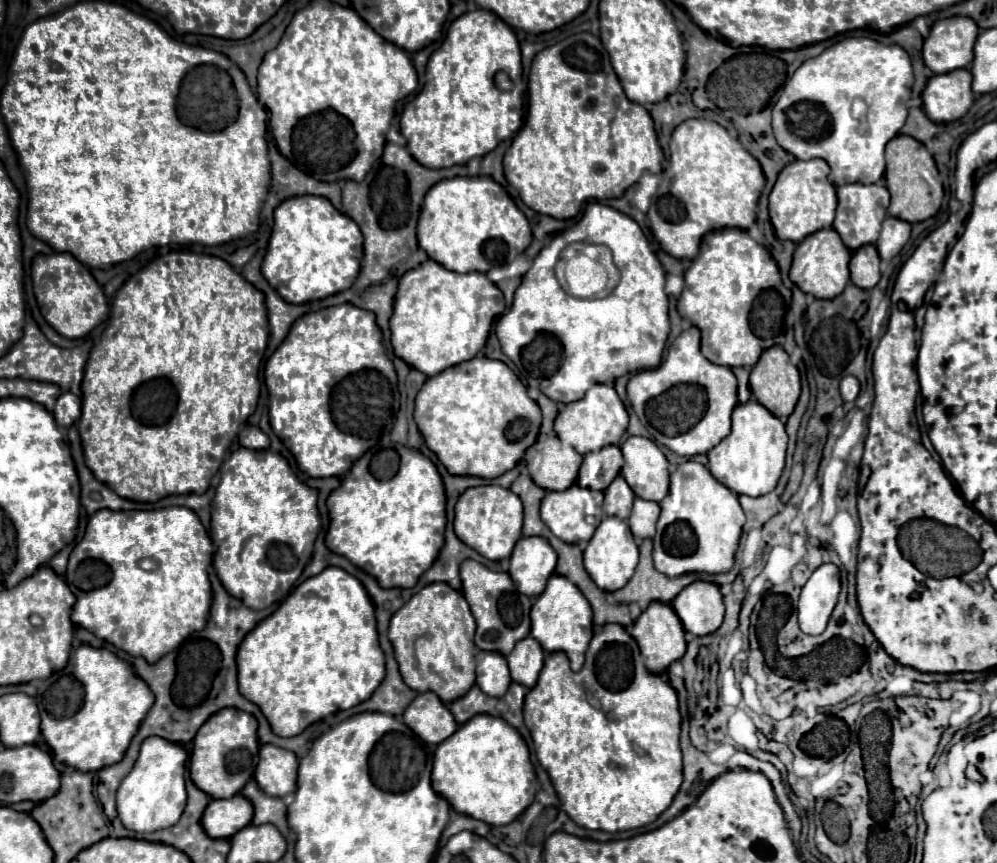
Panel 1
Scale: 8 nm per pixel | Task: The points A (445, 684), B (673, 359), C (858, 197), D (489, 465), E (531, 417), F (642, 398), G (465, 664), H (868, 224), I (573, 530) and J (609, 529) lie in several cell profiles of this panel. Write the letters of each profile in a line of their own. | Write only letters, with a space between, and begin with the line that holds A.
A G
B F
C H
D E
I
J

